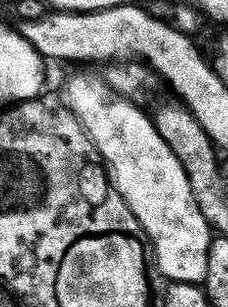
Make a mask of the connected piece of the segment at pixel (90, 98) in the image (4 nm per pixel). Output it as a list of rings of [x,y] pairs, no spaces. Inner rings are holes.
[[[73,75],[66,81],[63,102],[81,120],[111,172],[113,186],[149,235],[162,275],[175,283],[204,284],[211,228],[193,201],[187,173],[181,169],[179,157],[175,157],[171,145],[159,137],[150,116],[141,115],[135,102],[114,94],[104,78],[92,79],[89,75]],[[137,143],[142,147],[138,155]]]

